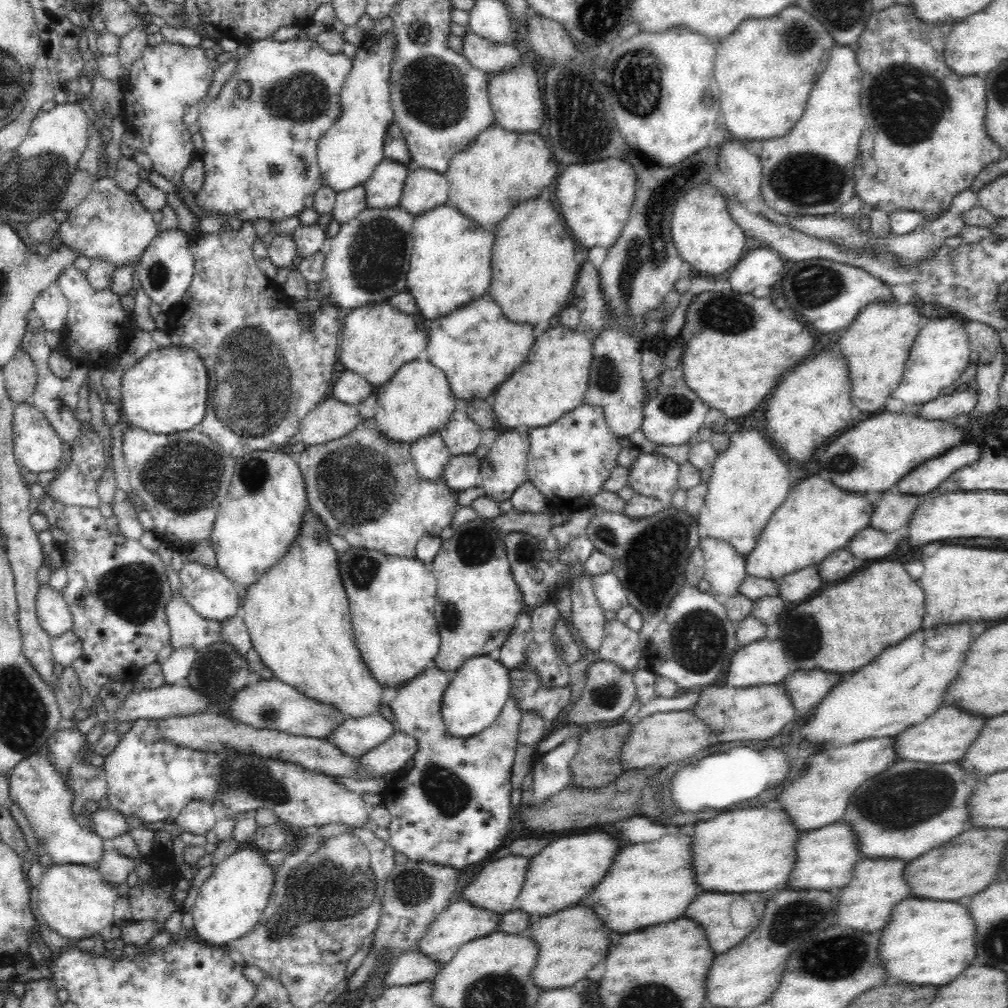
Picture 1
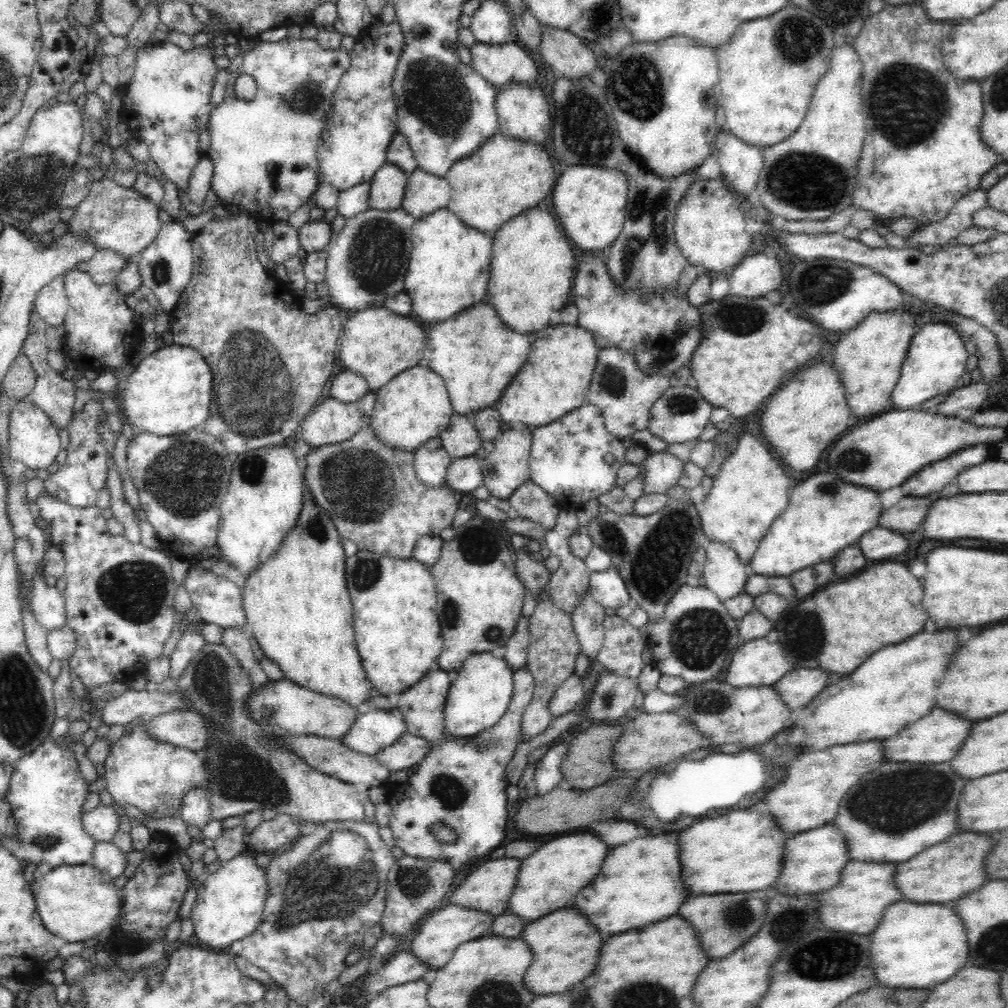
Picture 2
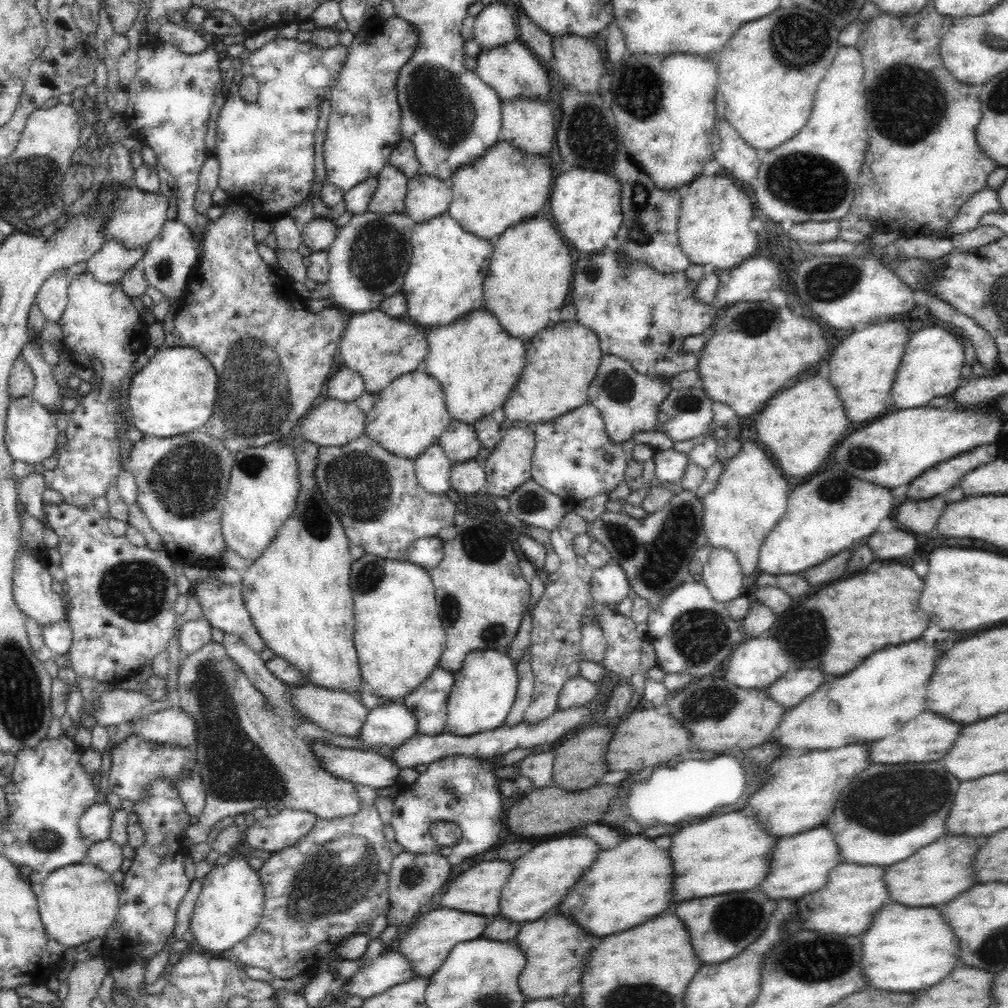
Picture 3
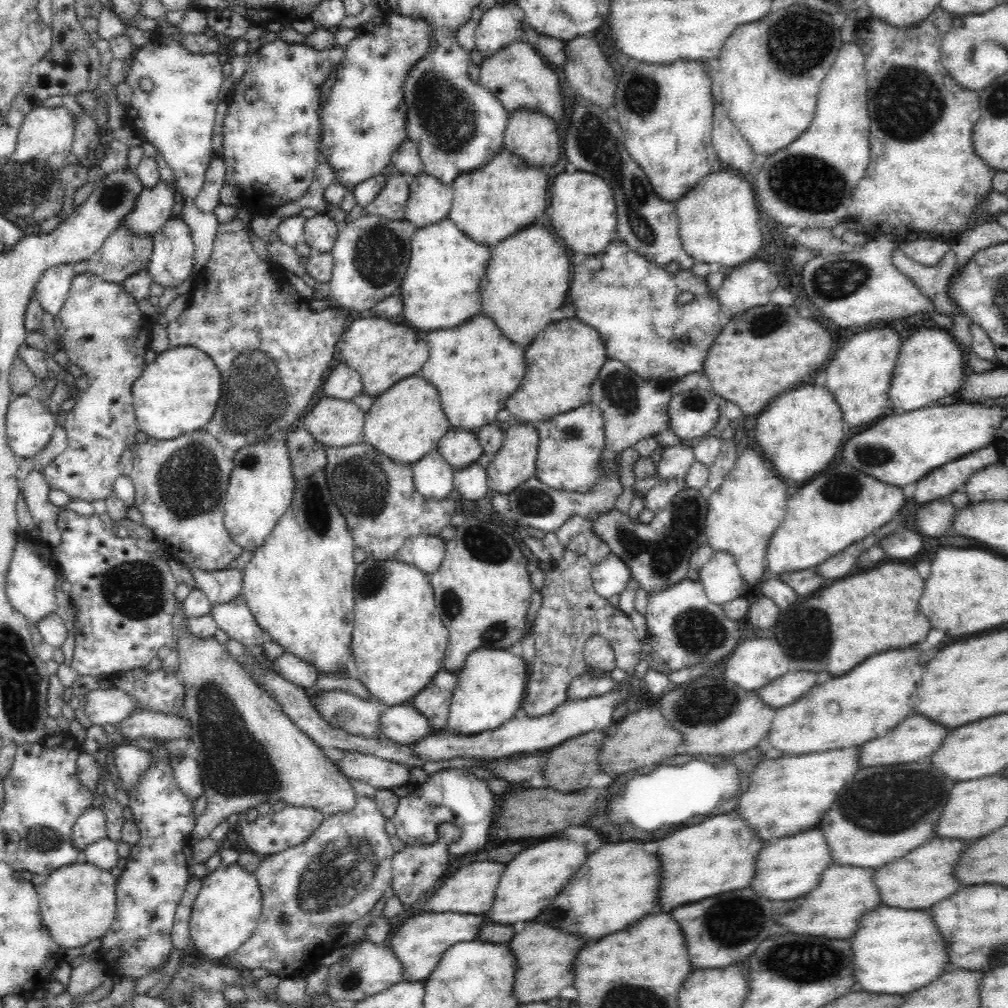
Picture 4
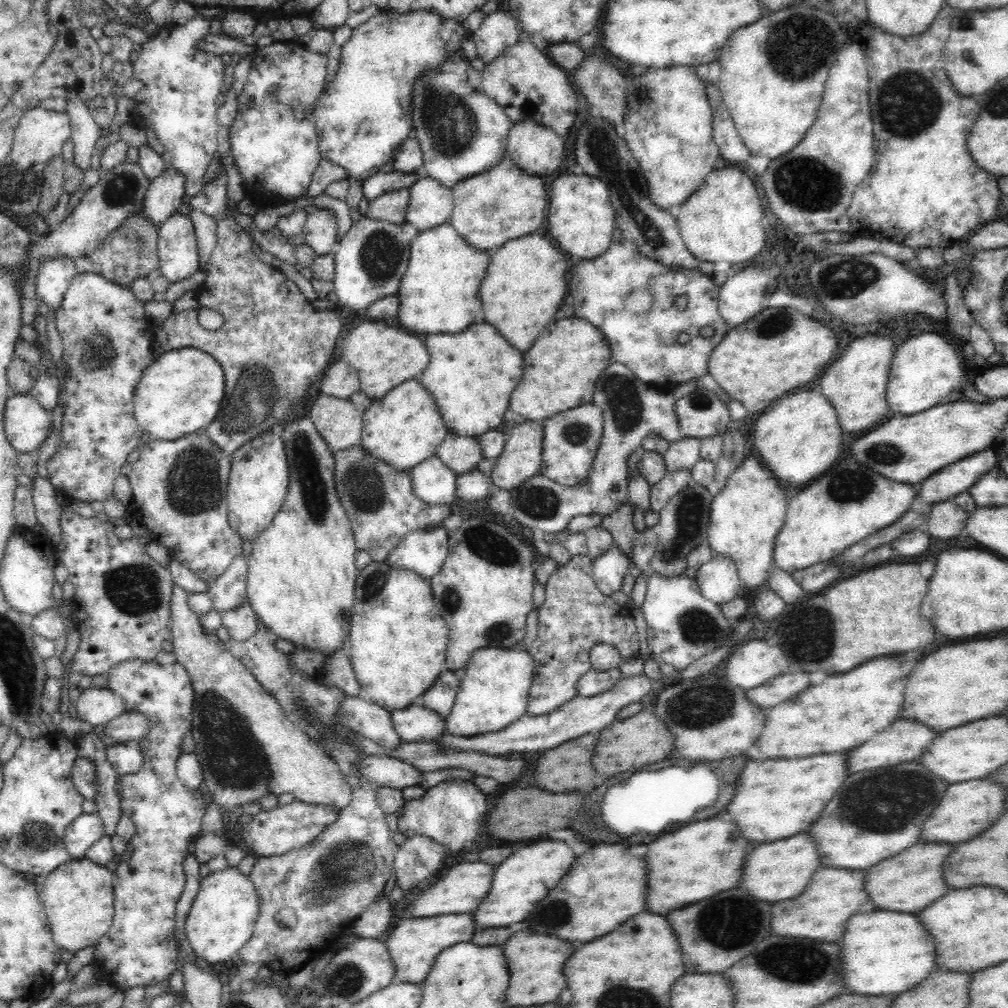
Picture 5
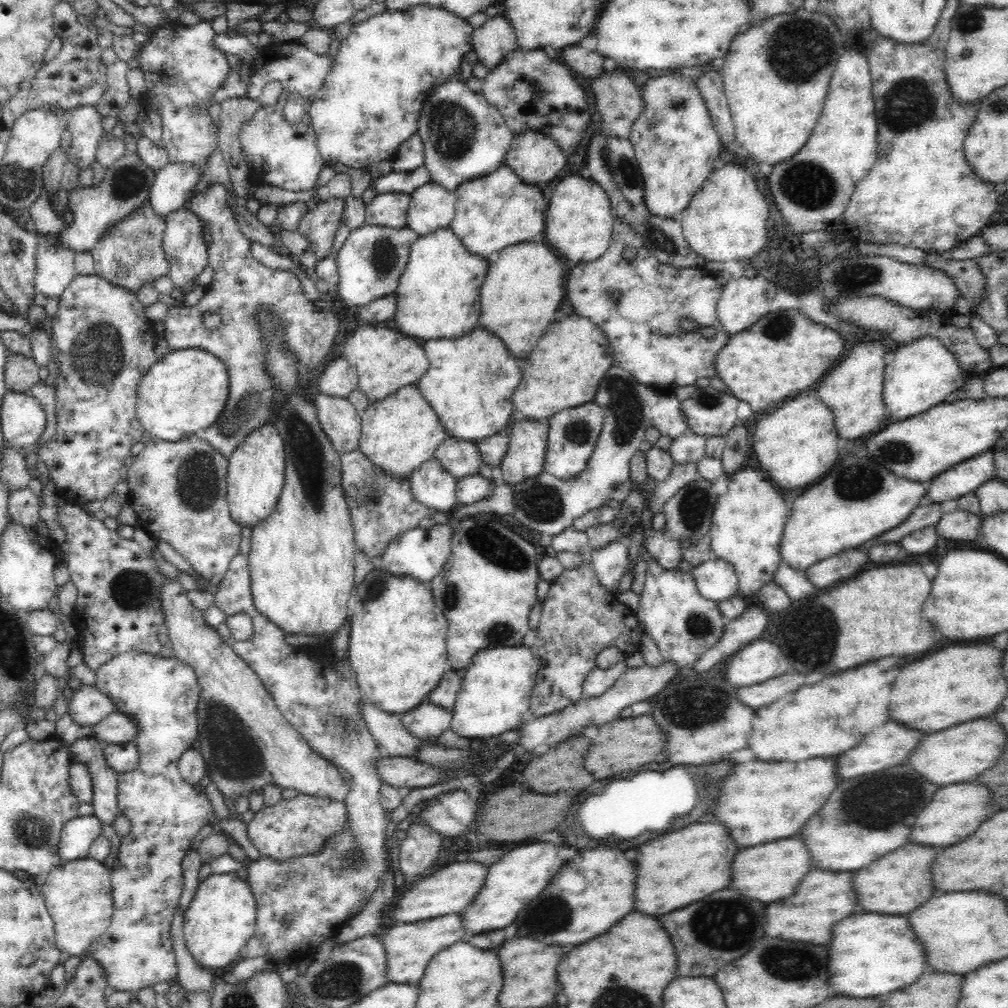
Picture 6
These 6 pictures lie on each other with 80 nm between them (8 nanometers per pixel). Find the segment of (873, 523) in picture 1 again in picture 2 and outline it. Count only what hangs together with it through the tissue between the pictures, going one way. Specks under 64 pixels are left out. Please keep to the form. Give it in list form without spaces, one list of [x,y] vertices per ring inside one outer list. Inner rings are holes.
[[[904,495],[891,508],[883,509],[878,526],[899,531],[908,536],[918,531],[920,524],[928,513],[929,506],[934,503],[927,497],[910,497]]]

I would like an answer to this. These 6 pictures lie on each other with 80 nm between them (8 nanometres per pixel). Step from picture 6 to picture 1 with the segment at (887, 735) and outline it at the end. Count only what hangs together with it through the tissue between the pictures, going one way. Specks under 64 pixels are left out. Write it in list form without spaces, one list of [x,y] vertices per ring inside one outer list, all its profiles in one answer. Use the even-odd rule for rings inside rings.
[[[942,706],[932,714],[926,722],[912,726],[904,730],[904,734],[896,736],[896,754],[904,760],[918,760],[918,762],[934,762],[934,764],[944,764],[944,762],[959,762],[967,753],[969,745],[975,742],[979,736],[980,728],[985,725],[986,718],[978,718],[962,708],[956,706]]]

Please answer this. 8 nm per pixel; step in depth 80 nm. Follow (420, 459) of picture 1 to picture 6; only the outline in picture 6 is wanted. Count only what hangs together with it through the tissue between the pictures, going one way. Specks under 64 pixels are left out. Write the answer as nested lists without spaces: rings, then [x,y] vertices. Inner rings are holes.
[[[436,457],[422,462],[409,479],[417,502],[442,514],[449,514],[456,508],[457,478]]]

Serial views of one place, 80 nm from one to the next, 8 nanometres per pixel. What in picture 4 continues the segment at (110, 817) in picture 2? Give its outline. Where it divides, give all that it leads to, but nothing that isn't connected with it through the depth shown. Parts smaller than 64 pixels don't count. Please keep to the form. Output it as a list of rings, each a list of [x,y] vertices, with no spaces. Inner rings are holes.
[[[93,807],[86,809],[74,823],[72,842],[82,852],[86,846],[107,837],[107,820],[104,809]]]

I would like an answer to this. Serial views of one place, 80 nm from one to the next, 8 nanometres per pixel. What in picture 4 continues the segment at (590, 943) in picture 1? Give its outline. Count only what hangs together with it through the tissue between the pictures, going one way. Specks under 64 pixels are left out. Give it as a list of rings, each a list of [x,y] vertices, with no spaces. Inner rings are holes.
[[[528,921],[521,932],[516,933],[508,943],[518,960],[515,988],[520,1005],[550,1000],[560,995],[560,990],[572,984],[574,958],[586,942],[580,936],[568,934],[555,924]]]

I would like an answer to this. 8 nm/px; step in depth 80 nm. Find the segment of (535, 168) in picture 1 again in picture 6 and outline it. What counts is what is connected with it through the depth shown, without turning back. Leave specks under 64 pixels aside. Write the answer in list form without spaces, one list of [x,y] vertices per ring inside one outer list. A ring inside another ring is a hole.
[[[505,162],[494,172],[460,183],[455,194],[455,214],[449,227],[472,253],[492,259],[500,250],[518,242],[543,242],[545,212],[543,187],[528,184]]]

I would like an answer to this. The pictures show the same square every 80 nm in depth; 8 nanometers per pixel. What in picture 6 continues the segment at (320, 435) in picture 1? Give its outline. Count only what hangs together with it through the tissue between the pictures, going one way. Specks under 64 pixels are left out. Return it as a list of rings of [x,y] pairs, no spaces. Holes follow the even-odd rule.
[[[318,394],[316,419],[337,453],[359,448],[362,413],[347,399]]]

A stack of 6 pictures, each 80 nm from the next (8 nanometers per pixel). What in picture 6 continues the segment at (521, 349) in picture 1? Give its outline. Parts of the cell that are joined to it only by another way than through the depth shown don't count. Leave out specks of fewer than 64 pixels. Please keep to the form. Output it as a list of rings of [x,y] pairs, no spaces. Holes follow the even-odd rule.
[[[474,327],[456,340],[432,338],[422,344],[429,360],[428,370],[416,384],[422,396],[436,411],[447,436],[478,441],[509,428],[512,394],[521,381],[522,370],[491,330]]]

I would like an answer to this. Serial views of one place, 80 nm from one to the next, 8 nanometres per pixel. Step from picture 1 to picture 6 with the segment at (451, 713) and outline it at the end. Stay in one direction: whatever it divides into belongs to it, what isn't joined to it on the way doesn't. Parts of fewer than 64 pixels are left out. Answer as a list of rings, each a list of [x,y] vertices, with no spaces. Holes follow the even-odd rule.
[[[523,644],[483,648],[461,672],[461,686],[451,708],[450,730],[461,737],[482,740],[496,737],[527,718],[538,661]]]

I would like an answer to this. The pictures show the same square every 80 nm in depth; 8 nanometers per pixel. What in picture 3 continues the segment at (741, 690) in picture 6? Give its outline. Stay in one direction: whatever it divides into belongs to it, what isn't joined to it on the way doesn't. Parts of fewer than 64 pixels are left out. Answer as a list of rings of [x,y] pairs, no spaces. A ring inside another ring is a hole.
[[[788,670],[767,689],[772,700],[780,702],[786,708],[798,706],[804,698],[808,698],[814,690],[824,682],[824,674],[820,670]]]

